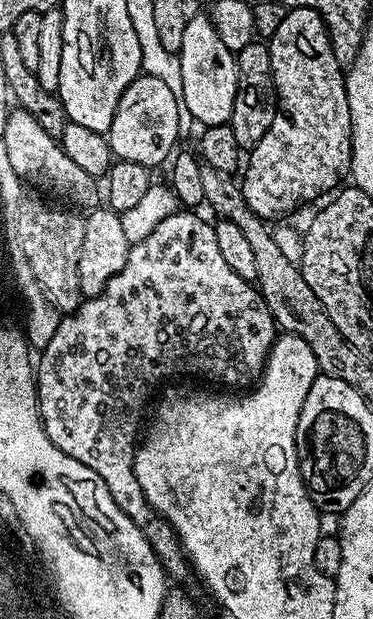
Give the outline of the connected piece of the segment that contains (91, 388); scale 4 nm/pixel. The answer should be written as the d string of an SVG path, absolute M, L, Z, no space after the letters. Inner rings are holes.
M180 208L177 209L176 213L166 216L166 220L162 220L162 224L158 224L158 228L154 228L154 232L150 232L150 236L129 245L126 264L108 281L102 293L85 297L76 310L72 313L65 313L61 317L53 339L39 355L38 369L35 371L36 393L40 408L40 421L44 423L44 430L50 436L53 444L62 452L66 452L66 456L86 464L86 468L93 470L103 480L104 486L114 496L120 510L126 512L138 524L138 528L144 531L149 544L154 548L154 552L163 562L165 571L169 575L182 573L184 566L186 570L184 548L173 532L172 525L165 518L160 517L152 509L152 505L148 503L134 472L138 435L141 433L140 421L144 418L144 409L148 406L148 397L167 378L172 378L175 374L197 374L198 377L205 378L208 382L225 382L228 385L225 387L228 388L251 387L263 374L264 366L268 362L268 354L272 351L272 343L276 341L277 337L276 321L272 318L270 308L266 308L266 300L260 294L259 289L253 283L242 280L242 276L238 276L238 272L234 272L234 268L230 268L230 264L226 264L226 259L222 257L222 251L218 248L218 239L214 236L213 223L207 222L204 218L199 218L196 214L191 214L184 208Z

